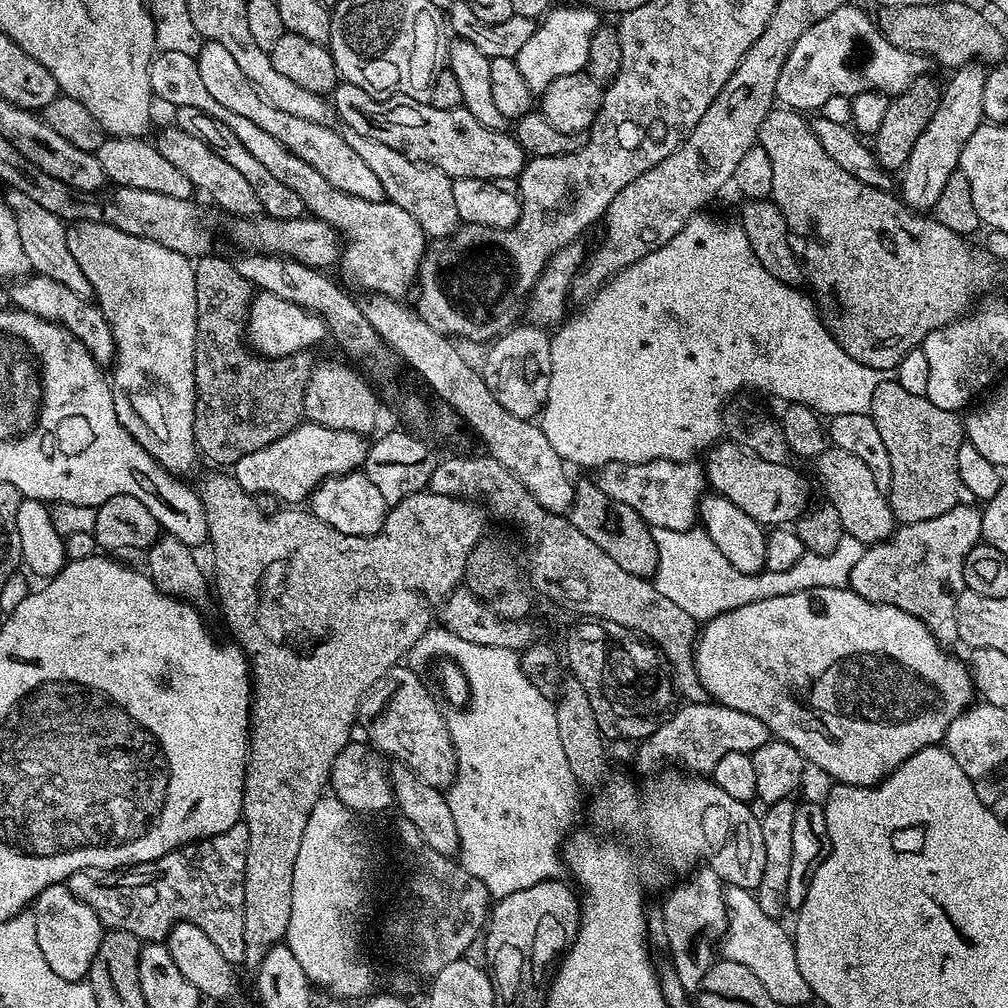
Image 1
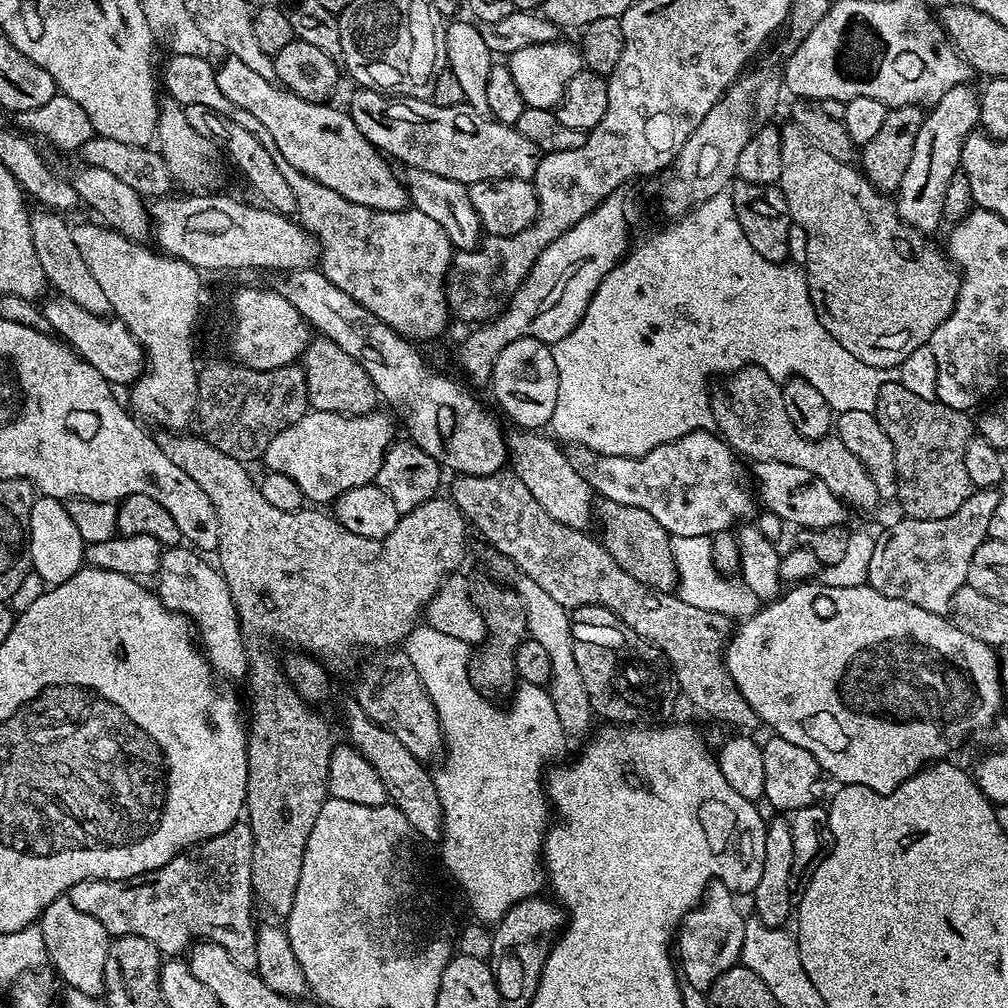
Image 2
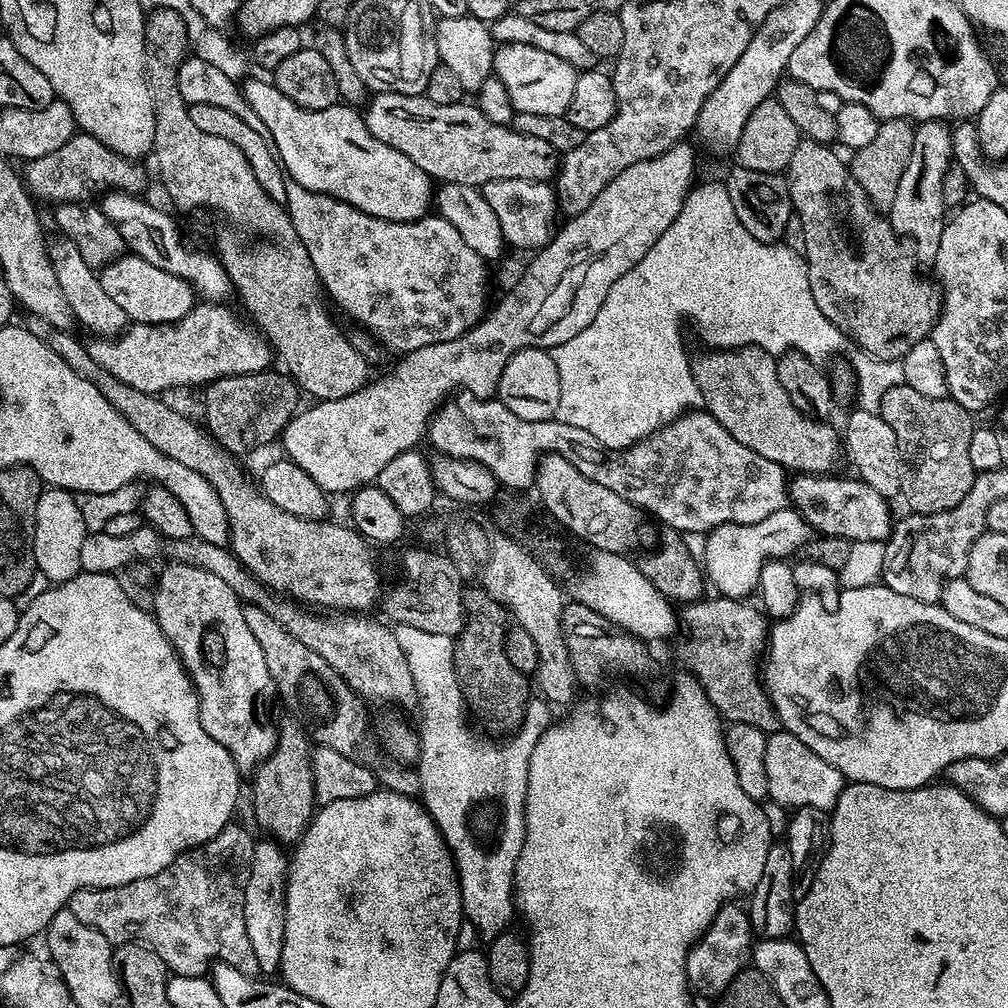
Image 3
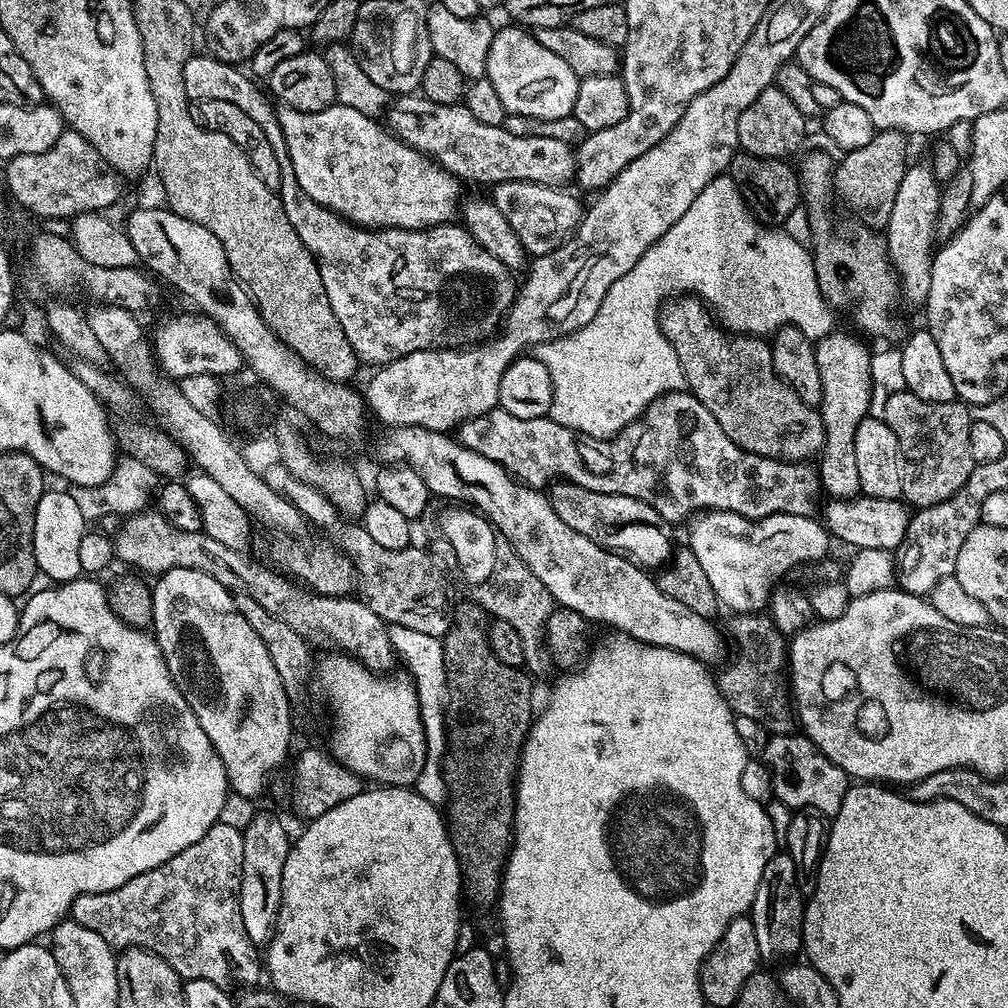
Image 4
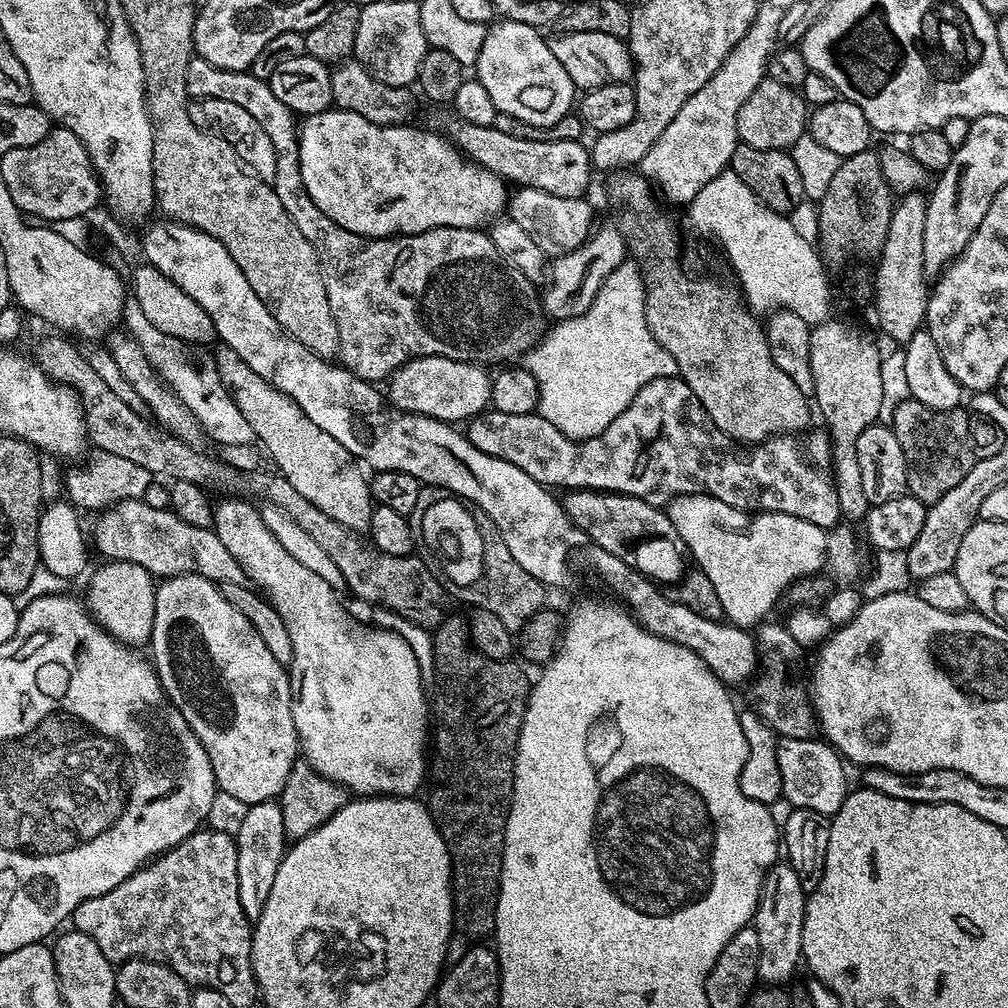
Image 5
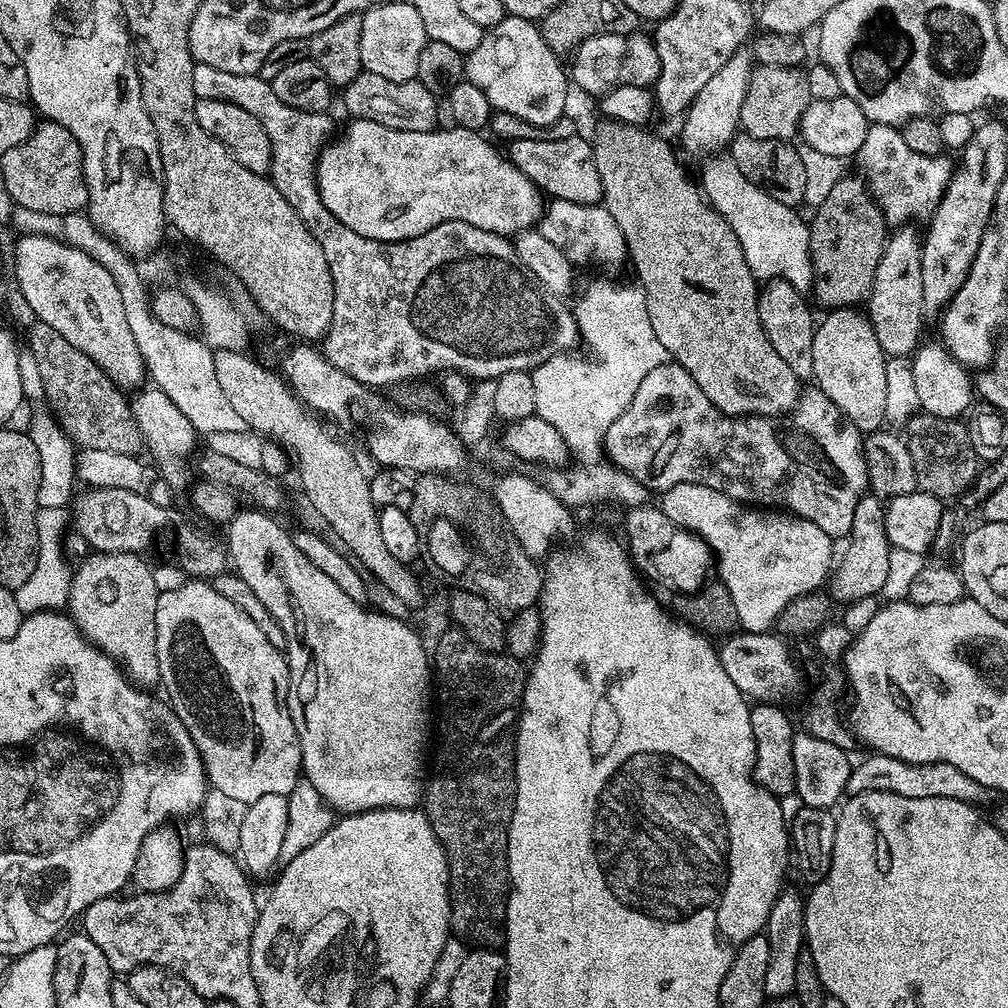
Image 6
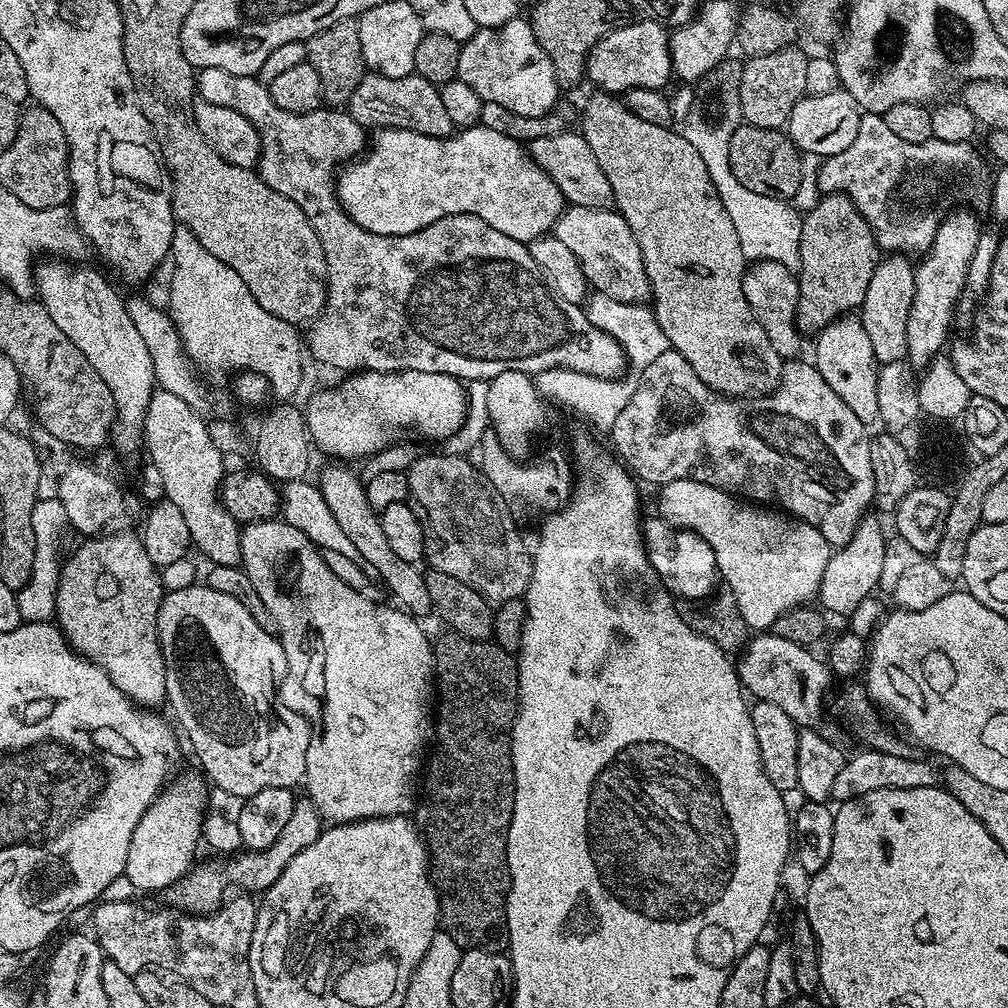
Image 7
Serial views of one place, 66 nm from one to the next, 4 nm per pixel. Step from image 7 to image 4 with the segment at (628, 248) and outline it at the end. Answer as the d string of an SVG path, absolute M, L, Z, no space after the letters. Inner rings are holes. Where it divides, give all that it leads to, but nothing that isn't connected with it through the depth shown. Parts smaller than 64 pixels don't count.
M504 180L491 189L490 199L498 210L502 210L502 218L510 222L510 228L522 242L525 253L535 258L546 254L556 247L575 229L582 215L582 204L563 187L551 188L545 184L535 184L525 180Z

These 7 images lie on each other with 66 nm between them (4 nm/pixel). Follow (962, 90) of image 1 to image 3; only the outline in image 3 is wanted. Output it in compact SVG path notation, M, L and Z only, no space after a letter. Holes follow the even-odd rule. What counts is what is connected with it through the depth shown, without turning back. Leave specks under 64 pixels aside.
M926 120L916 124L914 150L910 154L910 162L906 162L906 171L898 181L898 194L894 194L894 202L886 212L892 222L892 229L900 237L910 241L914 259L920 266L935 265L938 246L942 243L942 230L946 223L946 209L942 202L942 182L954 163L952 128L946 125L944 120Z

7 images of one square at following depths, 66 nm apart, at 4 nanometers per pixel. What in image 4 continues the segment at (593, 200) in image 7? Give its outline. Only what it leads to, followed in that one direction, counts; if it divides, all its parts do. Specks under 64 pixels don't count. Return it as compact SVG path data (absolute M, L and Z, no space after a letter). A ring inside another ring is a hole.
M400 94L389 103L386 109L387 116L386 127L392 135L432 160L437 160L446 171L464 182L477 180L480 184L495 186L504 180L525 180L558 188L567 185L567 180L571 181L576 174L576 154L573 145L558 138L510 134L510 130L502 126L486 126L486 122L478 122L478 118L474 118L474 114L470 114L470 110L464 107L463 103L439 104L430 102L423 94Z

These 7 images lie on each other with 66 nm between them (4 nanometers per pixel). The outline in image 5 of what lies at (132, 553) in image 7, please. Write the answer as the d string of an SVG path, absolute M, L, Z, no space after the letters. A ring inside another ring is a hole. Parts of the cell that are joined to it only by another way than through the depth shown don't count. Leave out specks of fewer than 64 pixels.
M113 560L104 565L92 576L88 584L86 607L99 624L123 644L133 646L147 645L154 630L154 606L156 605L157 581L152 573L134 562Z

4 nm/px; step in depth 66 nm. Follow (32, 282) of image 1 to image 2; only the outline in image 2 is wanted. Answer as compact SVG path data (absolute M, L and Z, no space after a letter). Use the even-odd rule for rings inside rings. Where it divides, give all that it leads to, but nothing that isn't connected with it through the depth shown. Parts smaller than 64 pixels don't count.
M52 294L48 301L44 300L42 309L49 329L68 347L73 348L80 359L94 366L94 370L98 370L98 374L102 374L109 384L131 386L140 379L146 368L144 348L122 321L107 315L96 316L59 294Z

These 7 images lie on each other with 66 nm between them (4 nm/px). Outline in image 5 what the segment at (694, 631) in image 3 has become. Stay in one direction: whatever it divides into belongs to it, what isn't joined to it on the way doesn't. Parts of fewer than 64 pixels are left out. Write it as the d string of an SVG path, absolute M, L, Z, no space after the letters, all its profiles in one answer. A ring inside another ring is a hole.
M764 622L755 629L754 639L758 653L758 671L755 673L752 684L751 711L759 714L774 732L782 738L813 739L818 732L818 725L809 689L792 673L802 652L802 645L793 638L783 623L768 624Z

